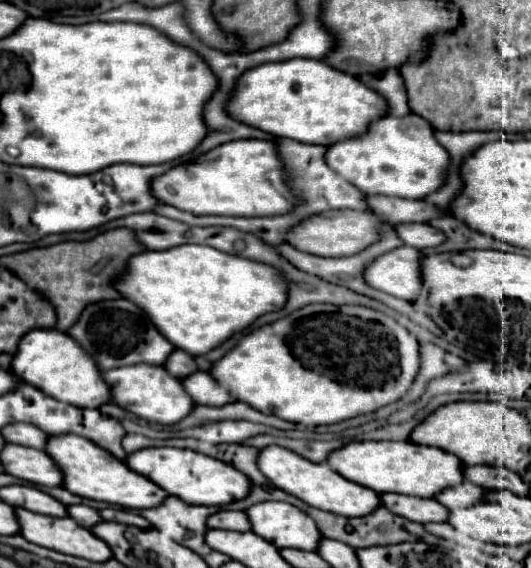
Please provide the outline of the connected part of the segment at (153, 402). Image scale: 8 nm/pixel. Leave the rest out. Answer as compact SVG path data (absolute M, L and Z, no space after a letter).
M136 364L136 366L124 366L120 370L108 370L102 374L104 382L110 386L110 402L132 412L134 416L152 422L152 424L176 424L182 420L192 408L192 398L184 392L182 382L168 374L164 366L150 366L150 364Z

